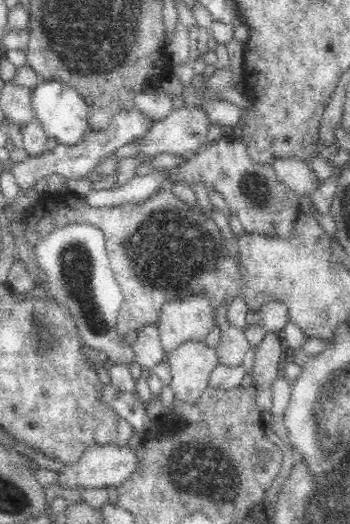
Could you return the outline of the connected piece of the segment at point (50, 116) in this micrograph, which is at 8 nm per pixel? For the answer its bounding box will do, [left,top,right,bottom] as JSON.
[31,80,89,146]

